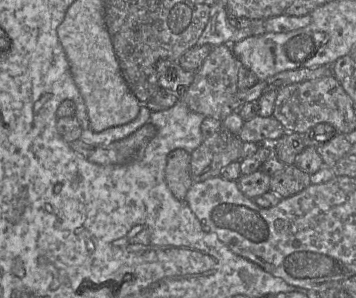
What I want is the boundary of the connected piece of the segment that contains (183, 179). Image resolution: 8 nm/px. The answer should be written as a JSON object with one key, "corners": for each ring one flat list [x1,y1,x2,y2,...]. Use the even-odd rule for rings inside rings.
{"corners":[[182,149,168,154,165,180,168,188,178,200,186,200,187,192,193,185,190,175,191,155]]}

